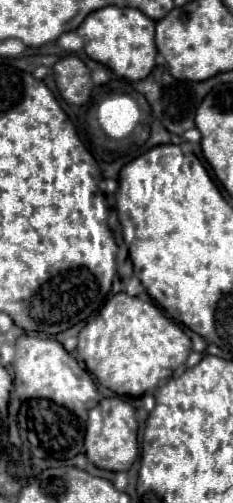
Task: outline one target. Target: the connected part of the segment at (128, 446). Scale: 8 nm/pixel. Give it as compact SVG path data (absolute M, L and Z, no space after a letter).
M105 398L91 410L87 420L87 436L85 436L85 454L97 466L105 470L129 470L139 454L137 444L137 420L135 408L121 398Z

